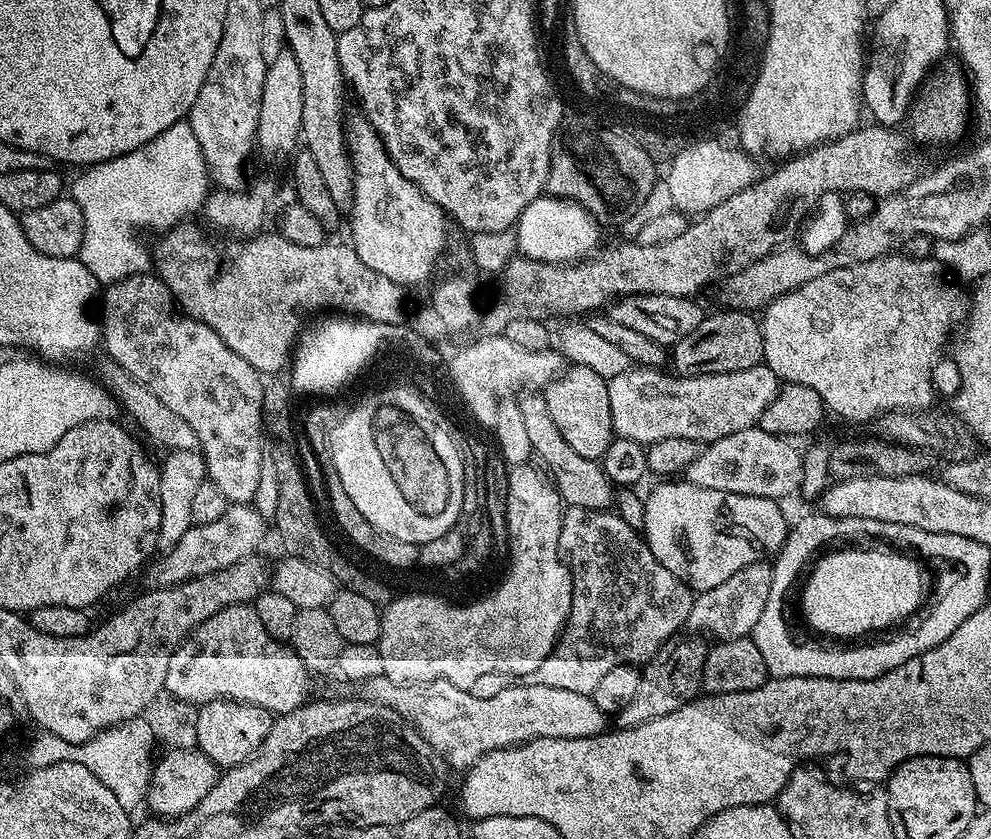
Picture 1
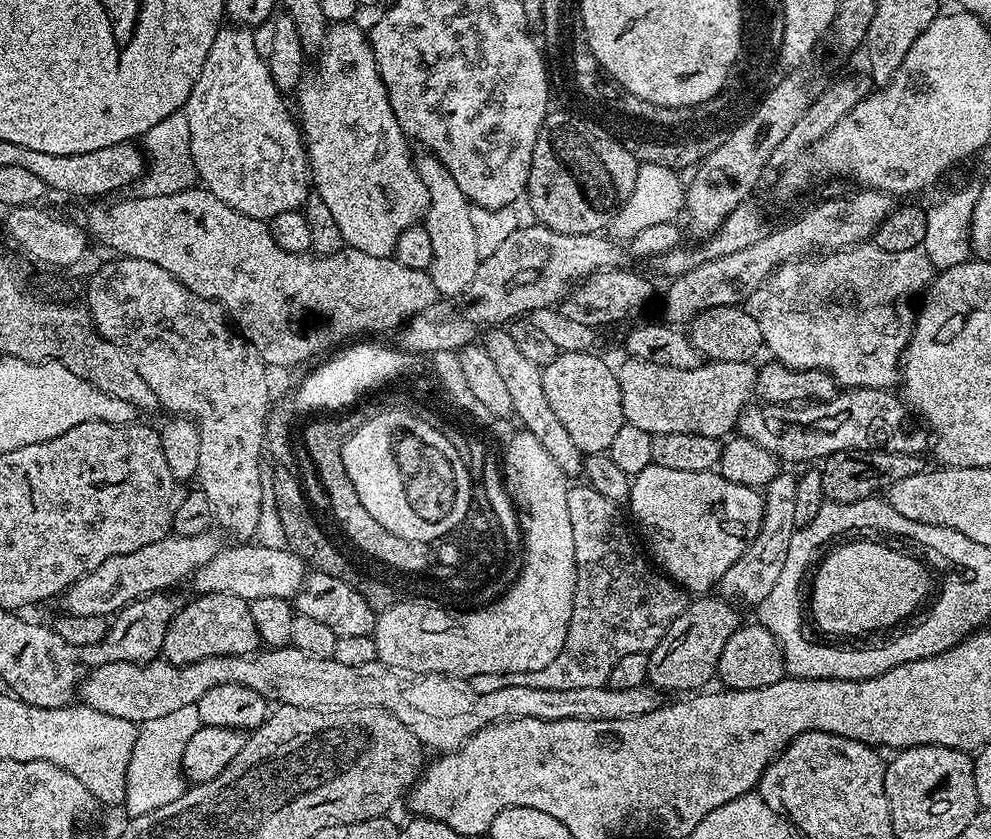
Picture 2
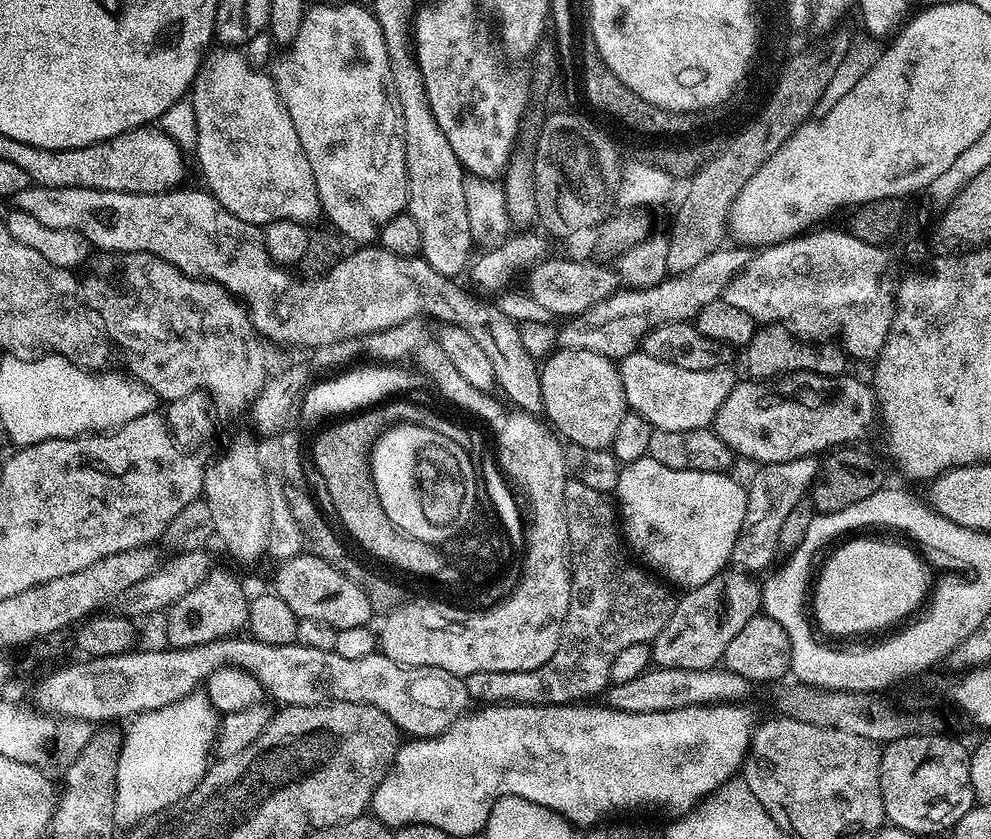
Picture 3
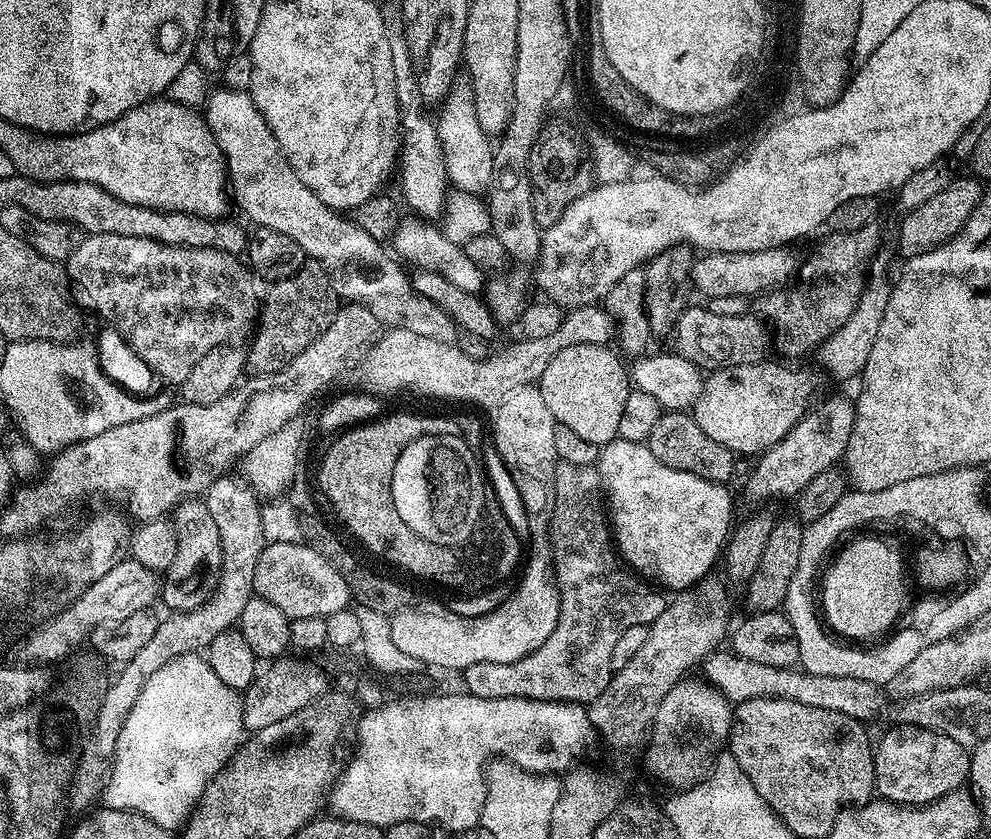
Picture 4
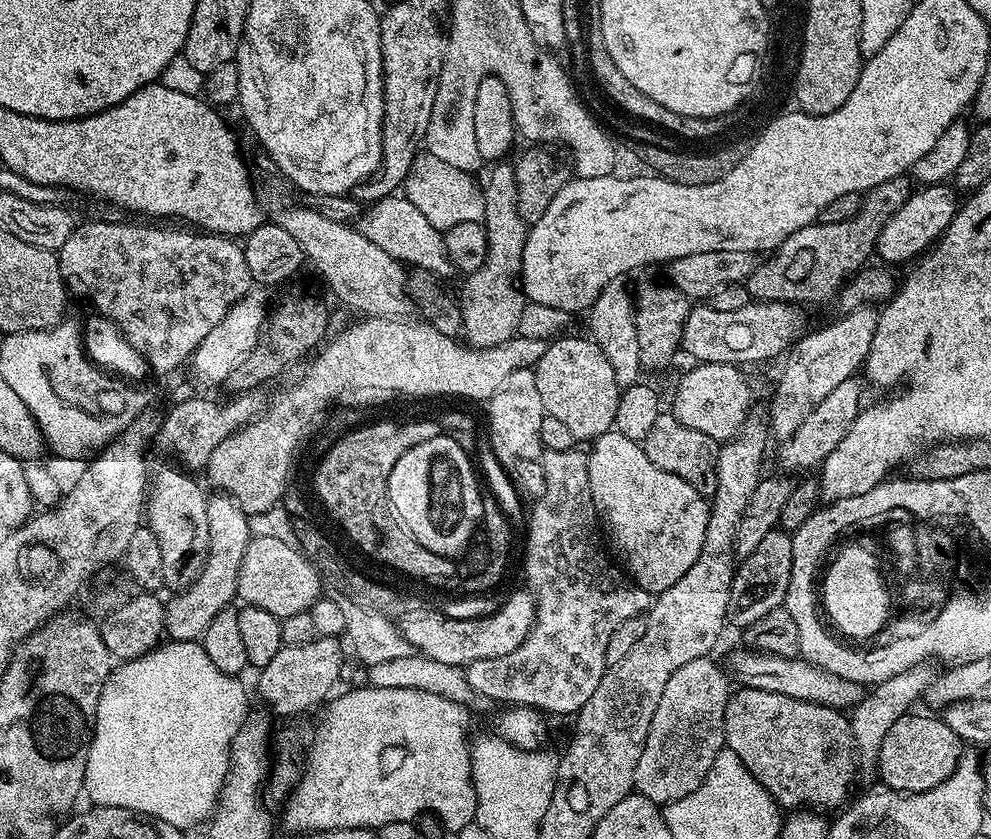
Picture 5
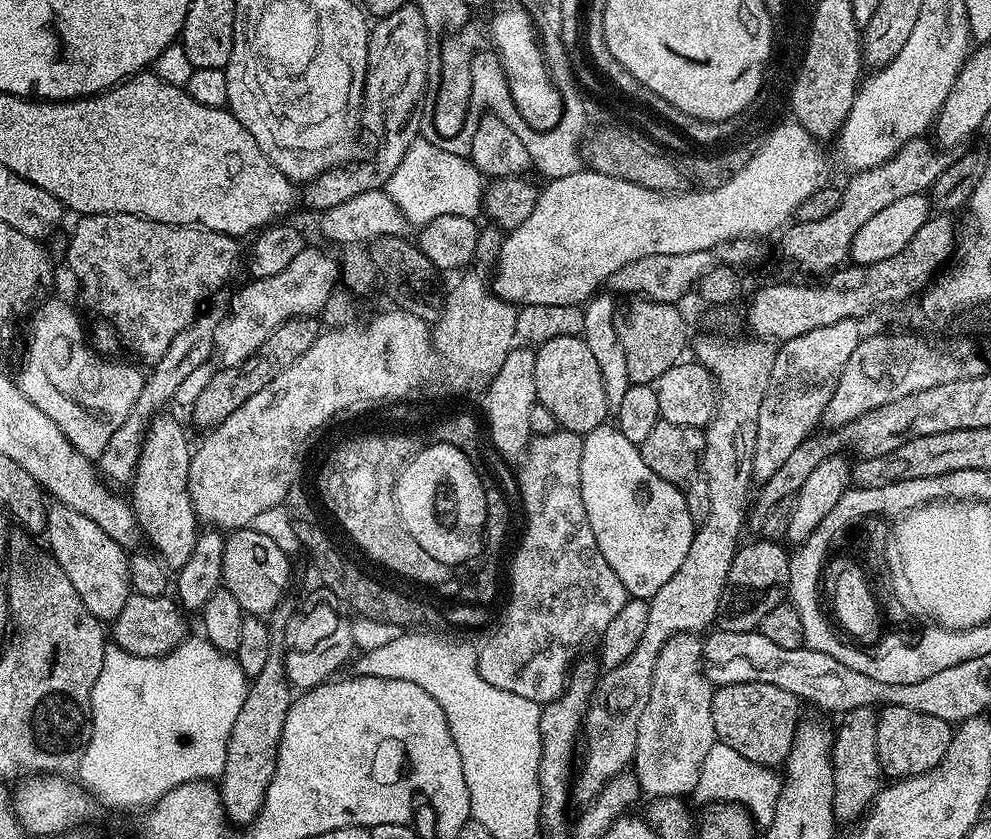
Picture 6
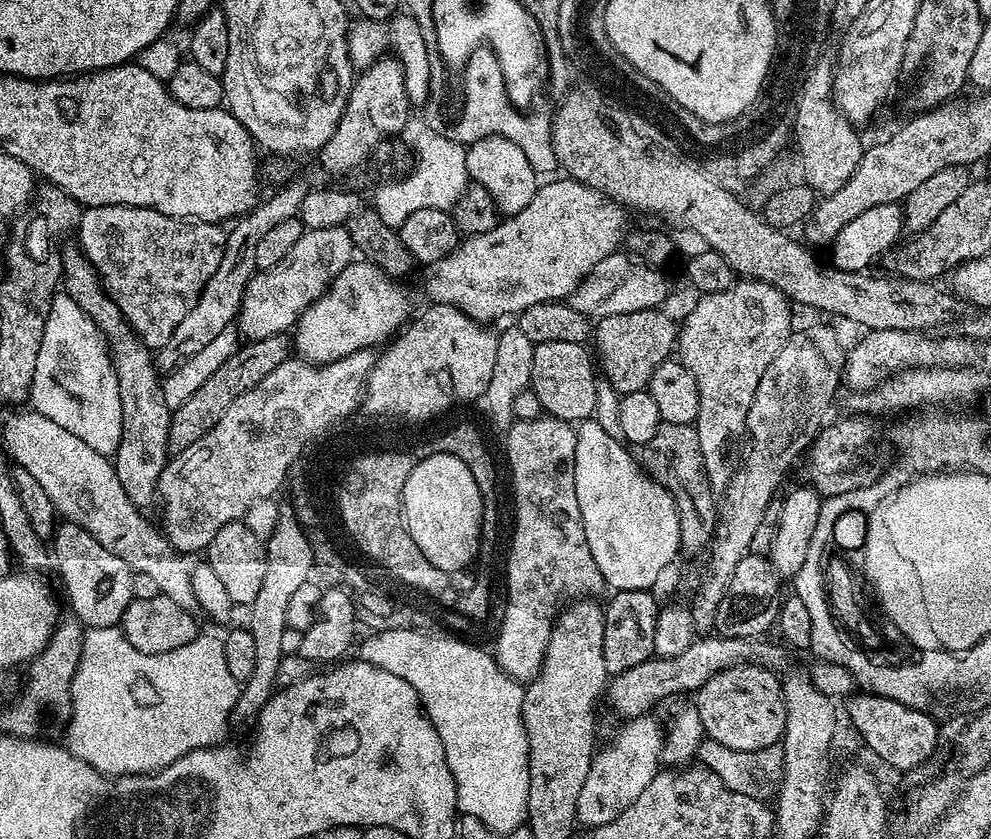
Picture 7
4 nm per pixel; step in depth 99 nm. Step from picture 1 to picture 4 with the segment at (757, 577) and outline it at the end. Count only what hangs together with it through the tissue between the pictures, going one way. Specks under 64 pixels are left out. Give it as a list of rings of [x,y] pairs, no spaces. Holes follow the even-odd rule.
[[[851,399],[832,400],[821,408],[809,411],[807,416],[791,428],[771,450],[755,461],[752,473],[744,484],[744,496],[752,504],[764,504],[767,500],[795,498],[822,470],[841,463],[844,451],[848,449],[850,434],[854,426],[856,410]]]

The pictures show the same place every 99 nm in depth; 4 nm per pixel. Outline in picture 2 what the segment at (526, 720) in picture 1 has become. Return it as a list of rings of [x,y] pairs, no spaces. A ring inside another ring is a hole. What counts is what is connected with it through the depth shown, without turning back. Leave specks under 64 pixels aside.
[[[294,647],[286,648],[268,648],[267,650],[257,650],[255,652],[244,652],[241,656],[211,656],[210,658],[202,658],[193,664],[170,664],[163,658],[157,658],[147,662],[138,664],[131,664],[123,660],[122,662],[110,662],[103,664],[97,668],[93,668],[87,676],[84,677],[79,689],[78,696],[80,696],[87,707],[98,710],[102,714],[114,714],[114,718],[126,718],[130,723],[137,726],[144,724],[147,720],[154,718],[162,718],[166,714],[170,714],[173,710],[182,710],[182,706],[190,706],[196,704],[202,698],[202,694],[206,694],[206,690],[210,690],[213,686],[222,686],[226,682],[234,682],[242,686],[250,686],[250,690],[258,690],[258,694],[262,694],[270,702],[275,702],[277,705],[289,704],[290,706],[298,706],[299,708],[322,708],[325,710],[335,710],[337,708],[381,708],[390,714],[394,714],[394,718],[398,718],[398,722],[402,722],[402,726],[406,726],[406,730],[410,730],[424,745],[425,749],[435,751],[440,754],[447,754],[455,752],[456,749],[461,748],[465,742],[470,739],[472,735],[484,728],[487,724],[499,724],[501,720],[517,720],[518,718],[542,718],[543,720],[565,720],[566,718],[582,718],[583,720],[617,720],[618,718],[638,718],[642,714],[650,714],[650,710],[661,707],[662,698],[661,693],[655,688],[649,686],[647,683],[642,686],[634,686],[630,690],[614,690],[607,686],[599,688],[598,686],[581,686],[578,690],[534,690],[530,686],[506,686],[502,690],[493,690],[491,694],[474,694],[474,690],[468,685],[467,679],[457,678],[455,676],[444,676],[440,672],[421,672],[419,674],[409,674],[401,672],[390,666],[386,666],[381,660],[374,662],[365,662],[362,666],[346,666],[342,662],[333,660],[331,658],[323,660],[322,658],[314,658],[314,654],[306,654],[302,650]]]

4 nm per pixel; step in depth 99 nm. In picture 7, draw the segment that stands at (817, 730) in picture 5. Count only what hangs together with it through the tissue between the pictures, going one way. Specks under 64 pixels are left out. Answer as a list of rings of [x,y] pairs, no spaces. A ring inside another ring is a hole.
[[[734,664],[721,668],[714,678],[694,693],[694,706],[705,737],[730,750],[763,753],[764,748],[783,741],[786,706],[782,680],[775,671],[758,664]]]

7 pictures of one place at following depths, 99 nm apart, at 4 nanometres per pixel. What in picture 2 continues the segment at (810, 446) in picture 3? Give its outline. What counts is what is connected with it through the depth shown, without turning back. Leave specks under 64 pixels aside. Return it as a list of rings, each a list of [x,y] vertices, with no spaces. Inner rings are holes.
[[[850,388],[847,390],[840,390],[827,400],[818,400],[815,402],[797,402],[795,404],[770,404],[767,402],[752,402],[740,414],[738,421],[739,435],[745,436],[750,442],[754,442],[758,446],[762,446],[762,450],[770,450],[770,454],[774,454],[776,459],[781,462],[789,460],[792,464],[800,464],[803,460],[812,460],[808,462],[823,461],[825,456],[841,452],[842,450],[866,450],[867,452],[879,452],[881,450],[886,452],[897,452],[898,454],[910,454],[911,456],[920,456],[921,453],[929,447],[930,433],[923,423],[914,415],[911,407],[899,395],[895,396],[895,391],[886,388]]]

